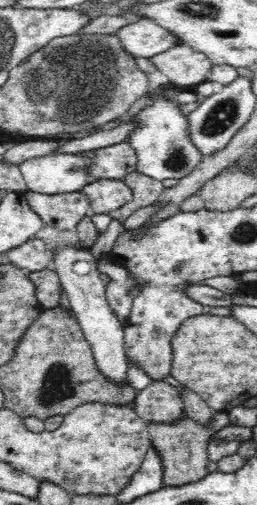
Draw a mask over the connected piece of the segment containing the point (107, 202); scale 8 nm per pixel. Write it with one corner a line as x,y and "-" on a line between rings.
101,179
85,185
82,192
89,199
92,213
109,214
126,205
132,189
123,180

